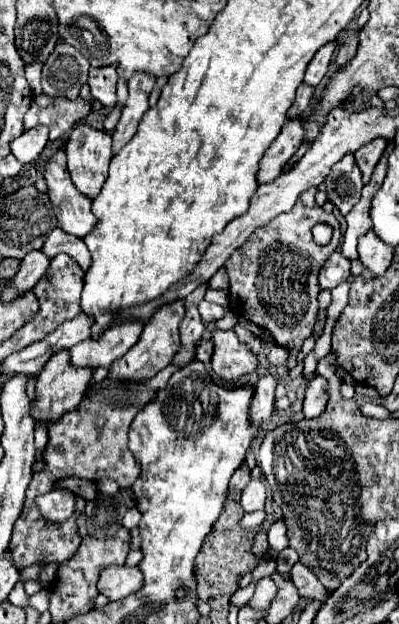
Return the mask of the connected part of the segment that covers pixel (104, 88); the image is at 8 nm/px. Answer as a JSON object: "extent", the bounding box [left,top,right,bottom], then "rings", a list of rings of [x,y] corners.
{"extent":[89,67,117,107],"rings":[[[101,67],[89,71],[89,87],[93,99],[101,101],[105,107],[115,107],[115,85],[117,85],[117,67]]]}

